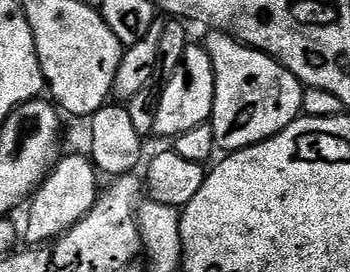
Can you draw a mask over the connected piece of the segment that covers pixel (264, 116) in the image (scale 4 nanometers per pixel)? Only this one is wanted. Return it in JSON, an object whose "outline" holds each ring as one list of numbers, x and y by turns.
{"outline":[[210,30,206,35,209,36,203,40,203,46,211,57,211,65,215,69,215,105,211,122,215,141,222,152,242,151,244,147,261,143,264,139,279,134,283,128,297,120,303,111,306,88,282,63,262,51,238,43,236,39,224,35,222,31]]}

